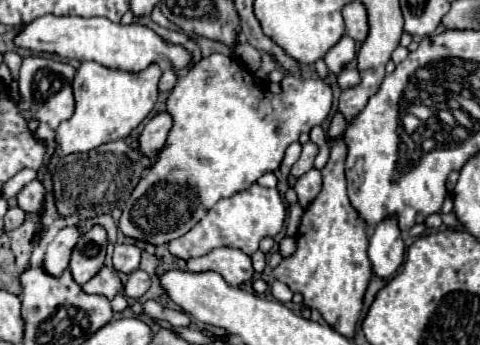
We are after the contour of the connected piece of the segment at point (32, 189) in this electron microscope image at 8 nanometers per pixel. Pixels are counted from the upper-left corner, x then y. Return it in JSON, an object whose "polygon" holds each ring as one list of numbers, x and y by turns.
{"polygon":[[33,180,29,182,27,186,23,186,23,190,17,194,17,202,19,202,19,208,25,210,25,212,31,212,33,216,39,216,41,212,41,206,43,206,43,186,39,180]]}

